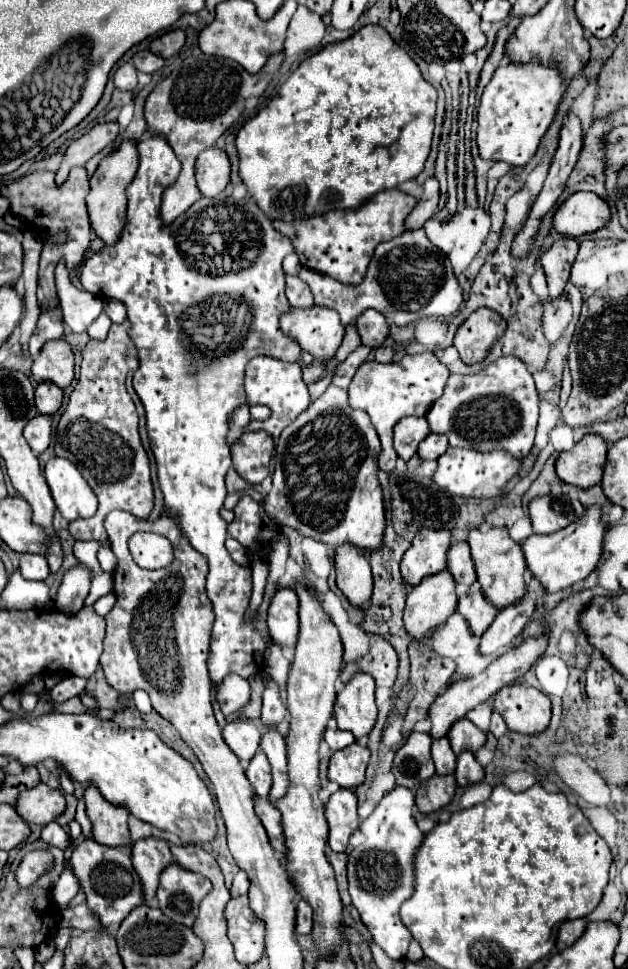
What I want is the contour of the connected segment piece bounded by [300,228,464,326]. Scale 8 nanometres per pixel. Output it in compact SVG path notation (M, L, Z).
M424 228L410 230L402 236L378 244L368 266L368 274L360 286L344 286L326 274L318 274L306 268L300 270L300 280L310 286L318 306L332 308L340 314L344 326L356 322L356 318L368 308L382 312L388 322L396 326L406 326L420 318L454 316L464 302L464 290L454 276L448 256L428 240Z

